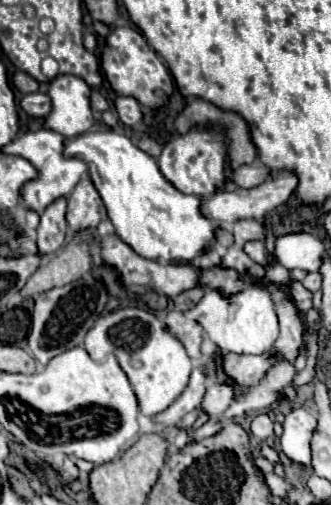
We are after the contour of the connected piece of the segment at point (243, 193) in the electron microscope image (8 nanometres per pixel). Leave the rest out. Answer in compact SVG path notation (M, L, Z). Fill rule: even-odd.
M280 171L272 179L264 181L258 187L252 187L252 189L236 189L232 193L216 191L212 197L200 197L200 211L204 217L208 217L216 223L236 223L240 219L262 219L266 213L270 213L278 205L286 203L288 197L292 195L292 191L296 189L296 185L298 185L298 181L296 181L294 173Z

